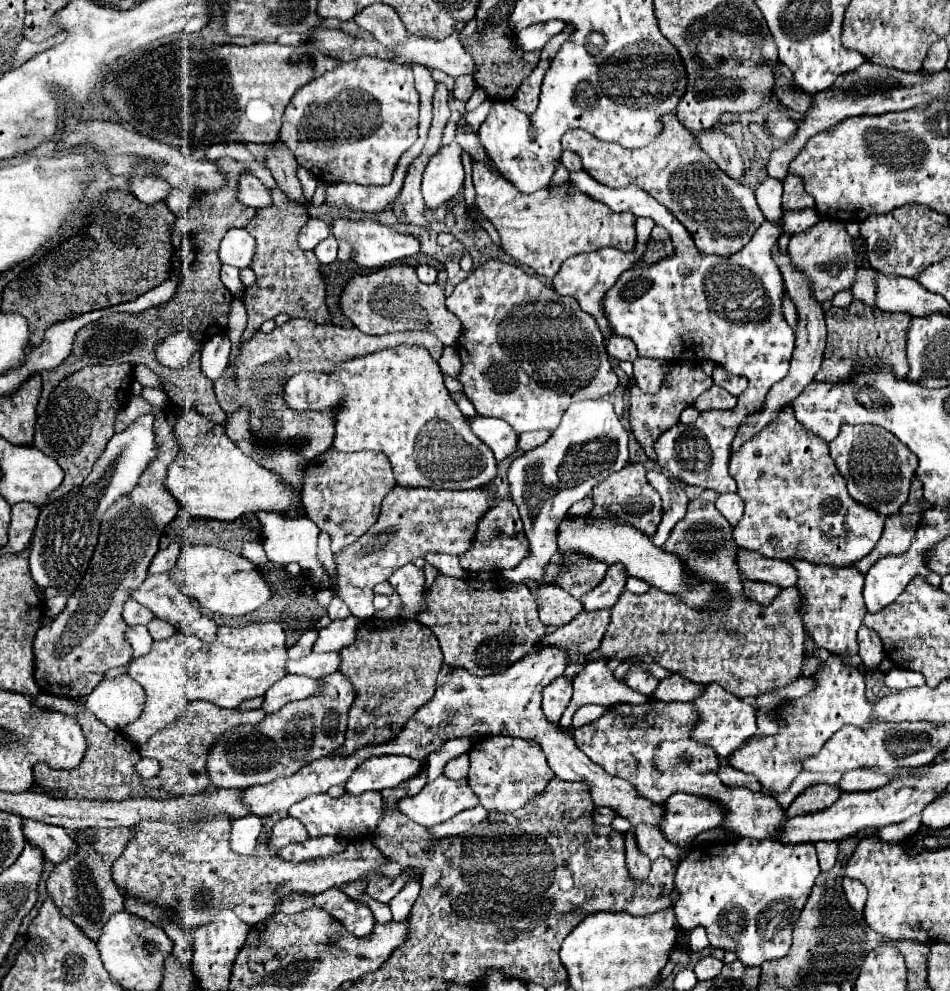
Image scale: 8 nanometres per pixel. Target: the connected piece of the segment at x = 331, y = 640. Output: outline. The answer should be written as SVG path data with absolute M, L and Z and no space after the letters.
M349 615L347 619L341 619L341 621L331 621L327 627L323 627L319 631L313 651L315 653L331 653L331 651L345 649L347 645L353 645L361 623L363 621L359 621L359 617L353 617L353 615Z

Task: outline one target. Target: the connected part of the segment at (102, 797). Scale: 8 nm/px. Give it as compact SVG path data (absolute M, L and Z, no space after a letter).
M39 693L33 697L33 705L39 709L47 711L57 711L65 715L81 715L79 725L83 729L85 741L87 741L87 751L81 759L81 765L75 769L49 769L47 763L37 763L33 767L35 783L41 785L45 791L57 789L63 793L63 797L75 797L75 799L97 799L97 801L123 801L129 797L155 797L155 799L165 799L165 797L175 797L163 789L153 789L151 793L143 791L141 787L141 777L135 773L135 763L141 759L139 751L117 731L111 731L105 727L93 713L87 713L83 705L73 703L73 699L49 695L49 693Z

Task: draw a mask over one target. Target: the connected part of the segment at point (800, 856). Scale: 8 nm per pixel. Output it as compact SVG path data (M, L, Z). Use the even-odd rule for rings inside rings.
M739 839L737 843L725 843L725 845L697 845L691 849L691 853L679 863L677 867L677 875L675 875L675 891L679 893L679 899L675 901L675 915L677 921L683 929L691 931L695 927L705 927L709 943L713 949L723 949L723 951L733 951L737 955L737 959L747 965L747 967L761 967L765 961L777 961L781 957L787 955L787 945L789 945L789 937L793 931L793 925L811 893L811 887L815 885L815 877L819 875L819 863L817 863L817 855L815 855L815 847L813 843L799 843L799 845L783 845L779 841L771 841L771 839Z

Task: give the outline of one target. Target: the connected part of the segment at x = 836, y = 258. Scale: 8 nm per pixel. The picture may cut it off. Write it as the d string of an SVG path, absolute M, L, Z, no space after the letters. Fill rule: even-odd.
M825 217L819 223L815 223L813 227L801 233L793 233L789 241L789 255L791 255L791 261L795 261L795 267L807 273L807 277L815 285L813 287L815 299L821 303L831 299L841 289L851 289L855 281L855 271L857 271L855 247L853 247L853 237L847 235L843 221Z

